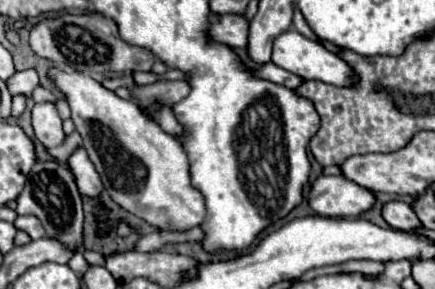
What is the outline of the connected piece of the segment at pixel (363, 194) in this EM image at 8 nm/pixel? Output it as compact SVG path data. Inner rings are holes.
M319 175L307 197L309 207L321 217L355 217L371 209L373 201L375 197L369 189L341 175Z

